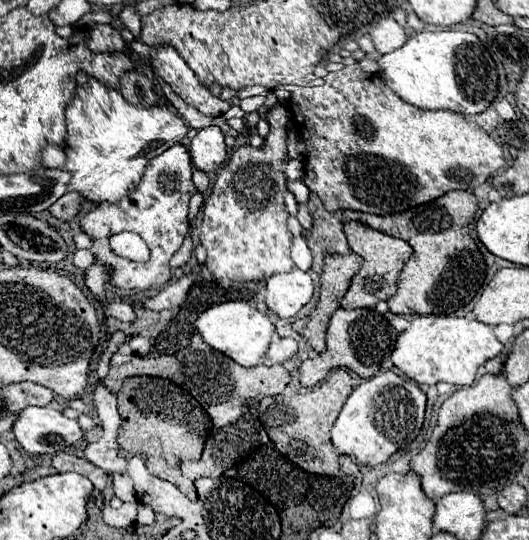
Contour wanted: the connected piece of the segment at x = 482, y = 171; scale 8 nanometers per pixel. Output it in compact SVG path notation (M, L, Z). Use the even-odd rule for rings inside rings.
M357 62L351 64L351 66L341 68L339 72L329 72L329 74L325 76L325 84L323 84L323 86L313 86L313 88L309 88L309 86L285 86L285 90L291 92L289 106L291 106L291 112L293 112L293 120L295 120L295 126L299 126L301 138L303 138L303 142L305 142L305 146L307 146L305 178L303 178L303 182L307 184L307 188L309 188L311 192L315 192L315 194L321 198L323 206L325 206L329 212L335 212L335 210L359 210L359 212L369 212L369 214L395 214L395 212L403 212L403 210L409 210L411 206L419 206L419 204L433 202L435 198L443 196L443 194L449 192L449 190L467 190L467 192L469 192L469 190L477 188L479 184L483 184L495 170L507 167L508 163L506 163L505 158L503 158L502 147L495 140L495 138L497 138L495 126L497 126L497 122L499 122L499 116L497 116L497 112L495 112L493 108L485 110L485 112L479 114L479 116L463 114L466 119L473 121L476 125L479 124L479 126L471 124L471 122L465 120L461 114L451 112L451 110L419 110L419 108L403 102L391 88L387 88L387 84L381 80L381 76L377 76L377 74L365 74L365 72L359 68Z

